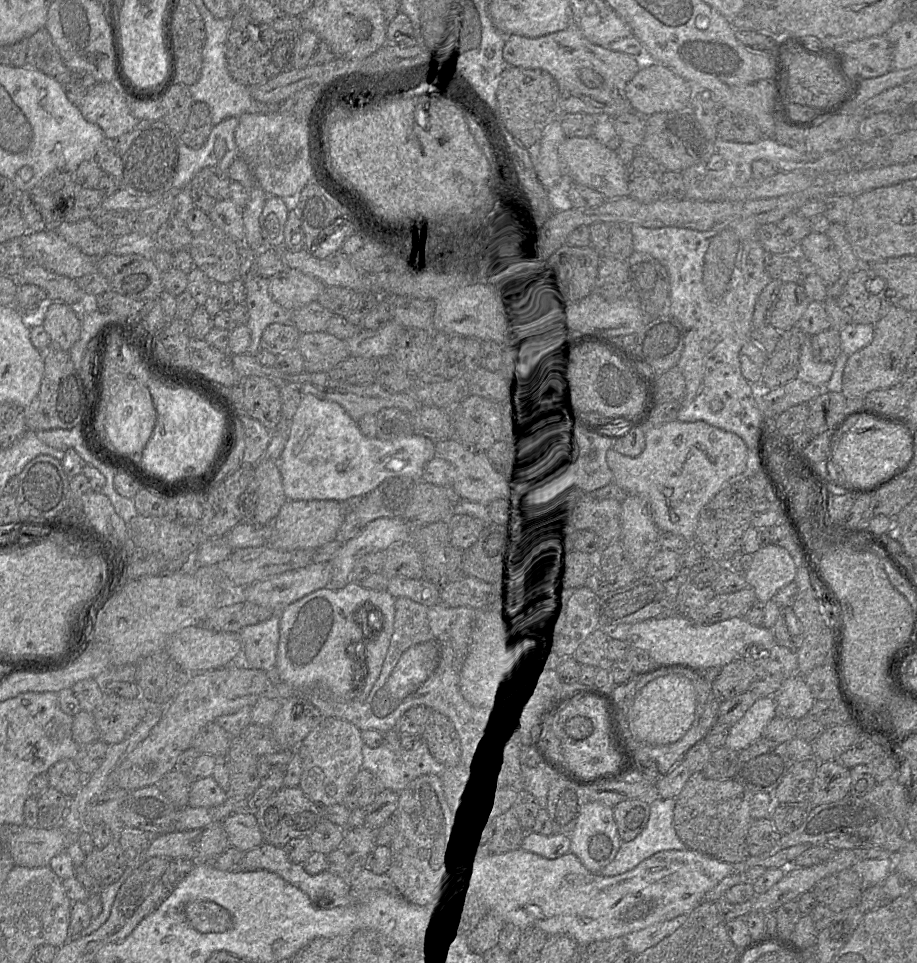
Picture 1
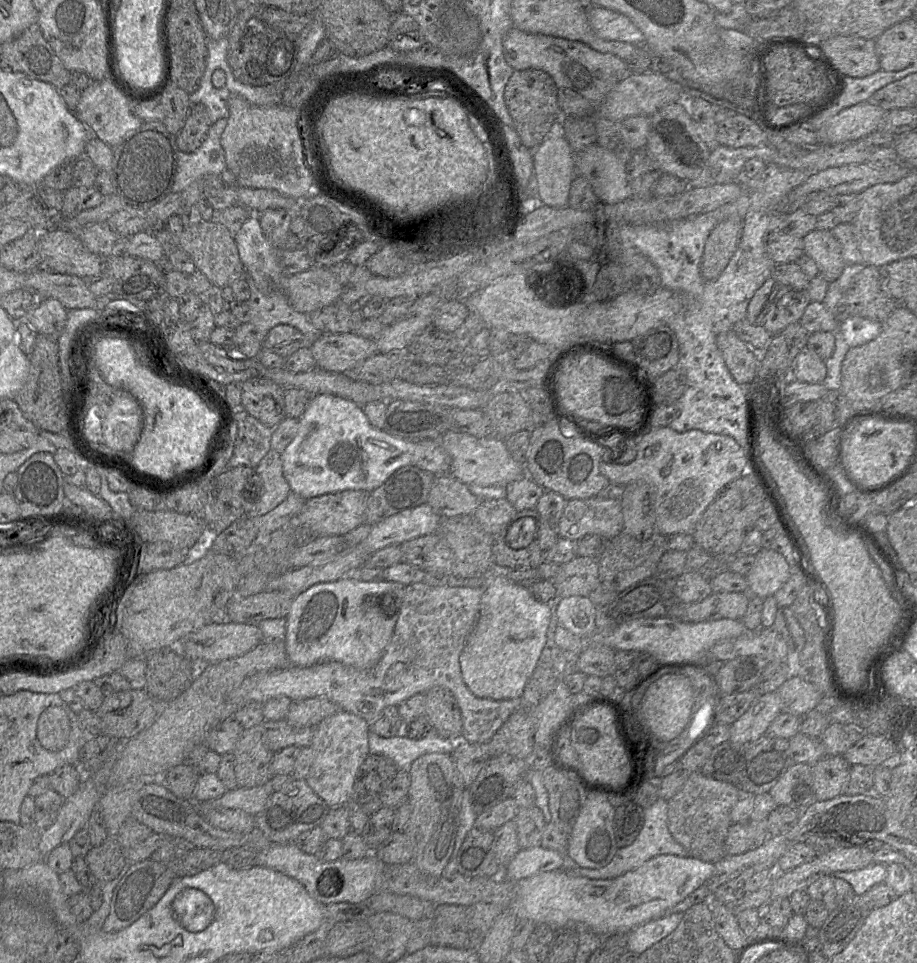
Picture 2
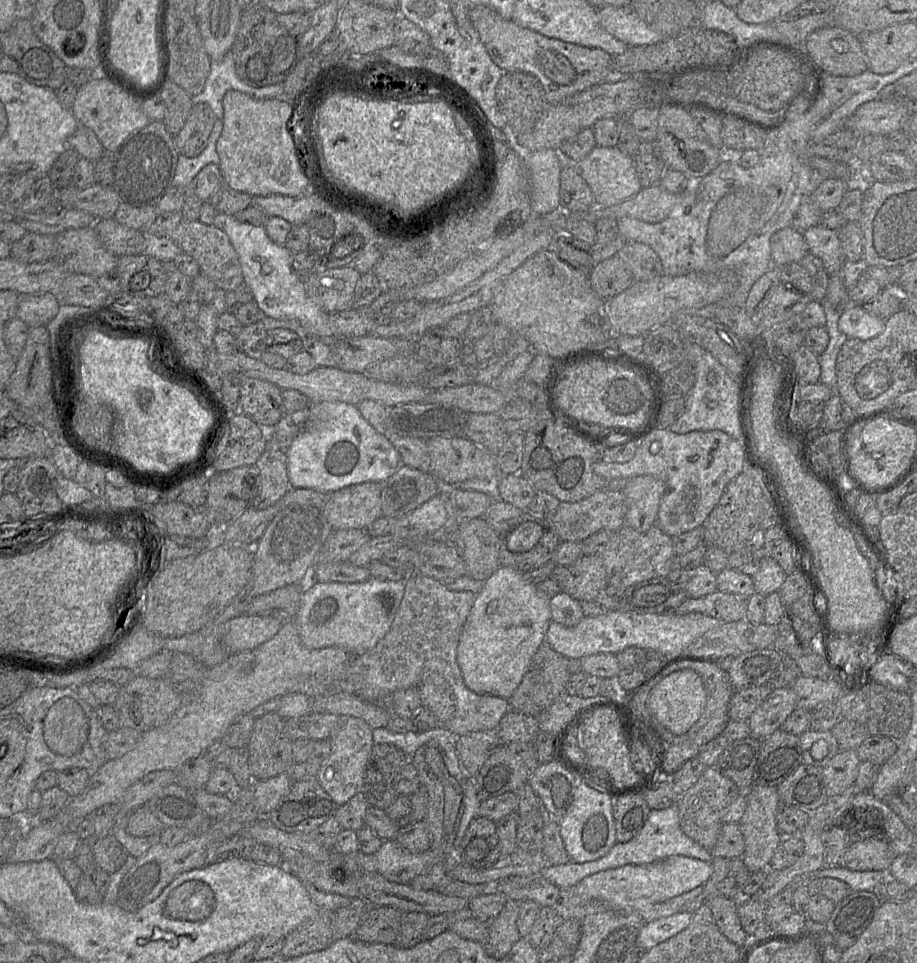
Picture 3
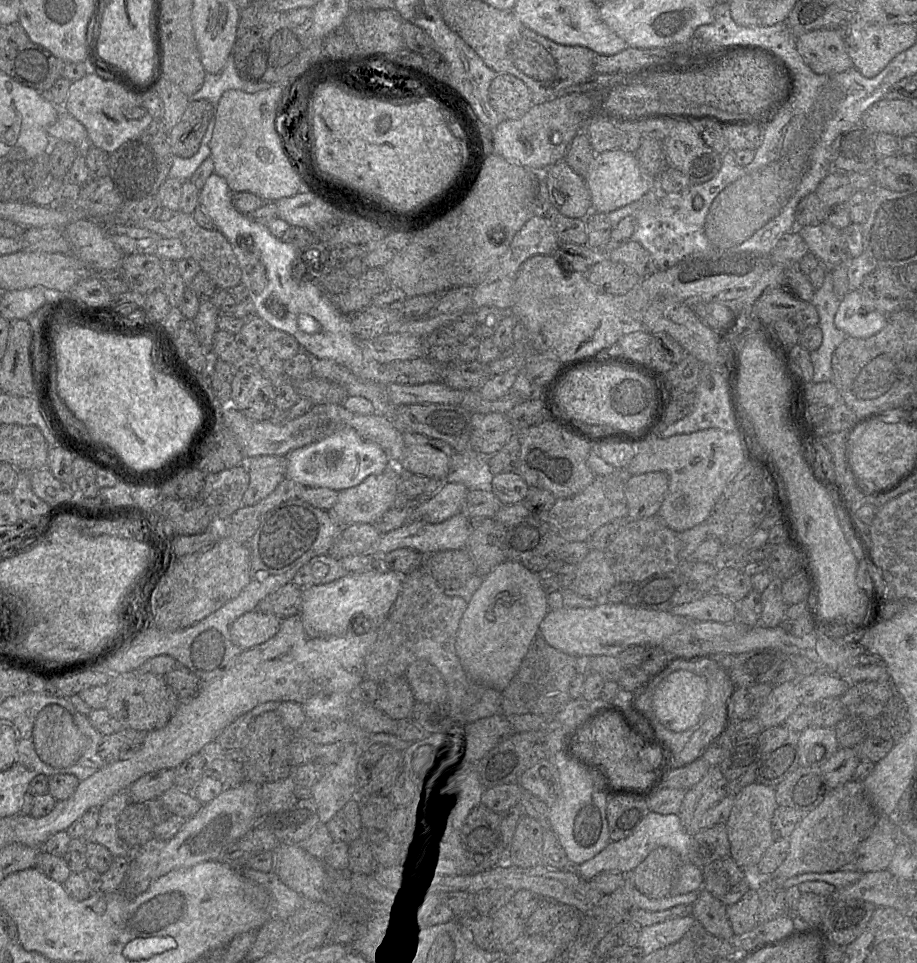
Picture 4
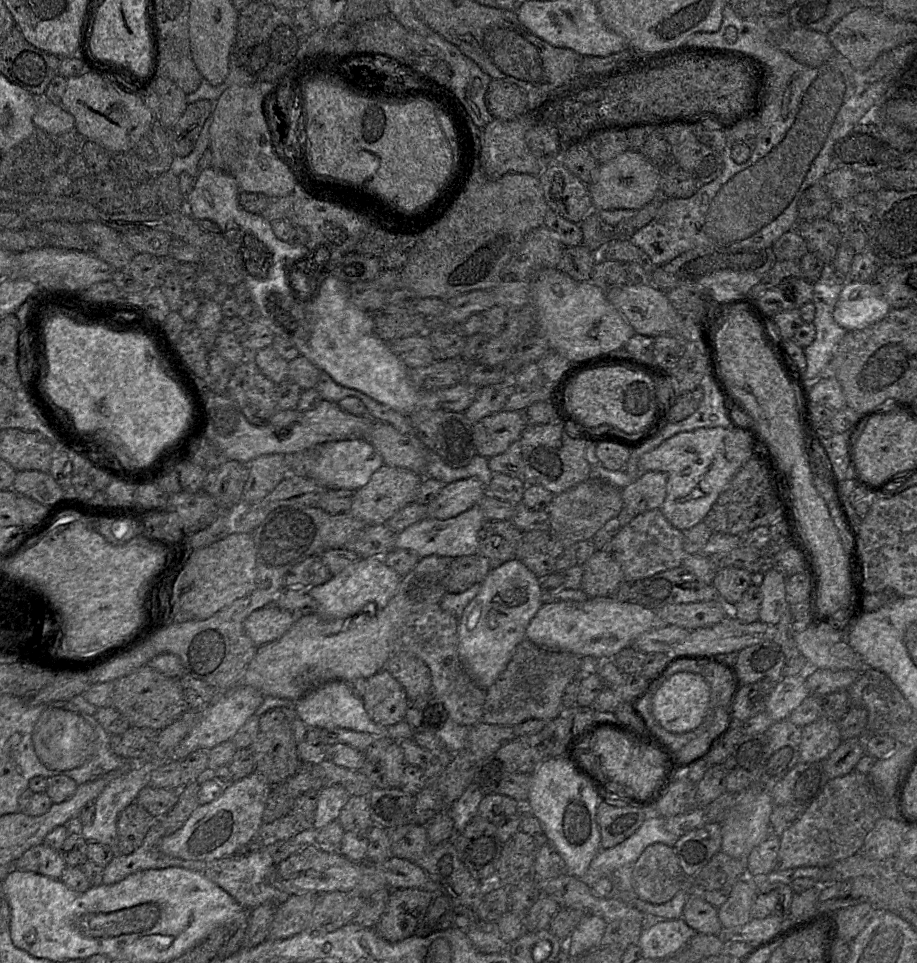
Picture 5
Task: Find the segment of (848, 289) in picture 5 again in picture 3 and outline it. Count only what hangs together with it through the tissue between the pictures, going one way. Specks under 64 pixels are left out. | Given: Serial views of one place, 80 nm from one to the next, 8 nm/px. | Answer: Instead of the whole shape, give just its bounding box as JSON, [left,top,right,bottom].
[839,304,885,340]

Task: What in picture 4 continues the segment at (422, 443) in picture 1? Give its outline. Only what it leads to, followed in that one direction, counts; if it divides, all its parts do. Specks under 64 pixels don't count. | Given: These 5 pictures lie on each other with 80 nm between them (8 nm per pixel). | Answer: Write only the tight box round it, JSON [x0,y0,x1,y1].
[286,427,393,491]

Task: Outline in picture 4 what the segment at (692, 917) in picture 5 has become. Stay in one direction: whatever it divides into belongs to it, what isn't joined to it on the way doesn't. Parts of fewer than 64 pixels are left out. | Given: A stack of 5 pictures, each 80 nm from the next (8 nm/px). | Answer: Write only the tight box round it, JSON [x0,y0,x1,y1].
[691,889,736,944]

